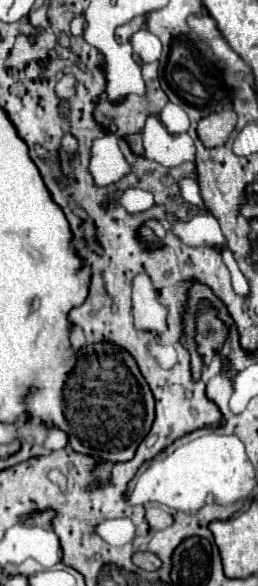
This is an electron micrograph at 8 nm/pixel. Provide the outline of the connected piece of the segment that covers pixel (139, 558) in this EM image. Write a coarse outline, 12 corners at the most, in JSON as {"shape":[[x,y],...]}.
{"shape":[[134,552],[132,562],[142,570],[156,570],[158,558],[154,554]]}

